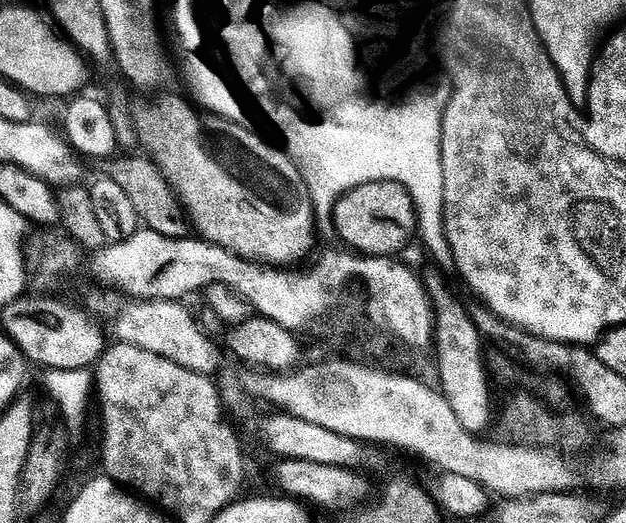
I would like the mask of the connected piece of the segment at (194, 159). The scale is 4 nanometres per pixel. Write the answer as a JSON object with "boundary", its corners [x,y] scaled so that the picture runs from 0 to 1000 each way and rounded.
{"boundary":[[[292,180],[289,182],[262,182],[257,189],[246,191],[244,197],[230,197],[217,214],[209,214],[208,226],[211,241],[217,247],[222,279],[225,283],[230,279],[228,294],[248,312],[259,338],[273,358],[275,367],[288,382],[299,424],[305,432],[307,426],[313,432],[312,447],[324,457],[327,465],[340,465],[343,472],[351,472],[356,480],[369,480],[382,495],[393,495],[399,503],[439,514],[460,514],[468,507],[484,505],[484,495],[497,484],[498,470],[505,465],[508,405],[498,394],[498,379],[492,367],[492,356],[486,352],[482,331],[473,321],[473,312],[460,298],[458,287],[449,285],[439,272],[436,272],[438,275],[427,273],[412,252],[401,250],[401,241],[375,235],[353,220],[342,220],[335,212],[321,208],[312,195],[302,193]]]}

